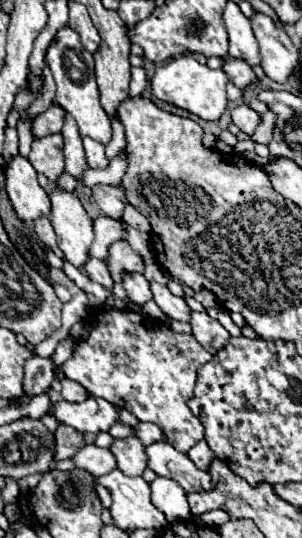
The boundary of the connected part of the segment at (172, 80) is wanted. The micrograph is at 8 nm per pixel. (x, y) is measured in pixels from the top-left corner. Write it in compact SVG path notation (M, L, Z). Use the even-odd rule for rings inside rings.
M177 56L169 60L165 66L159 66L151 78L151 92L163 102L169 102L177 108L183 108L203 120L219 120L227 106L225 84L227 76L223 70L209 70L207 66L199 64L195 58Z

